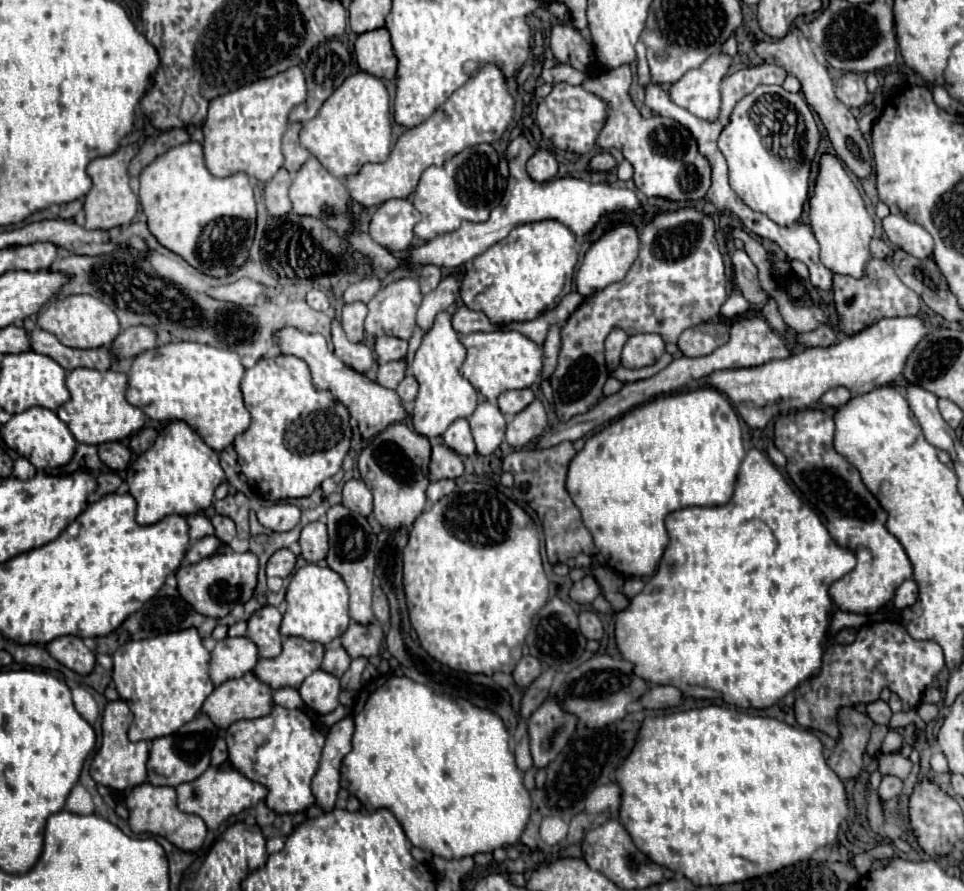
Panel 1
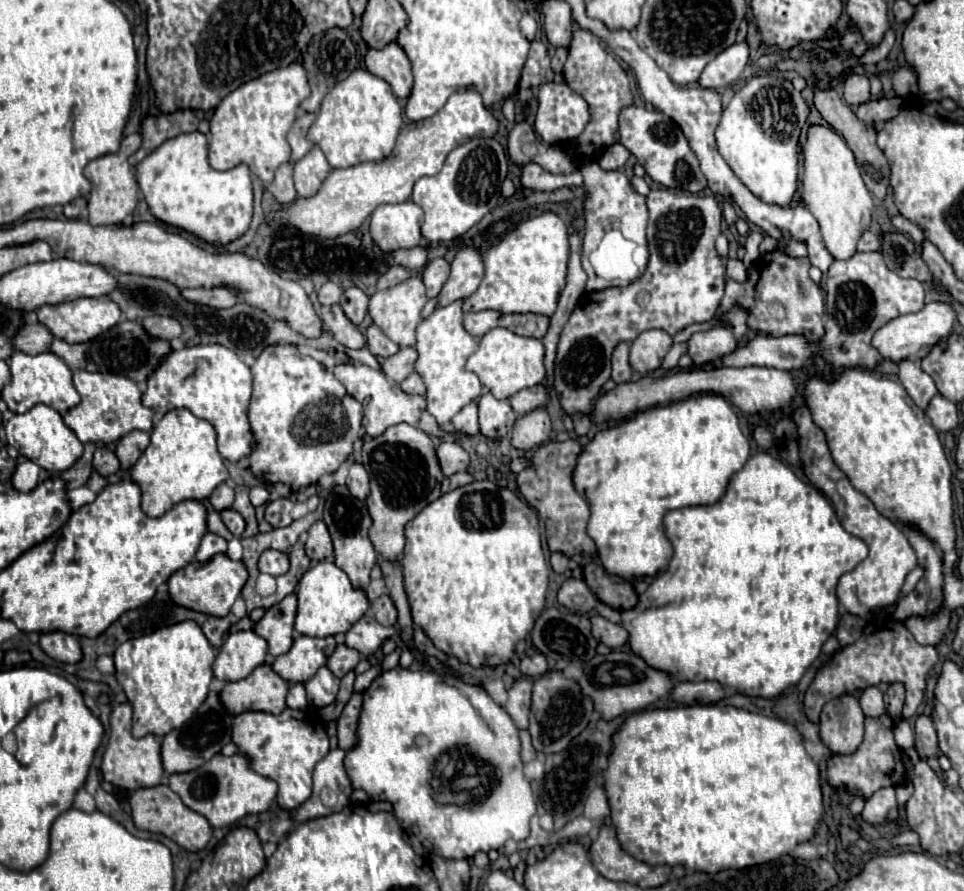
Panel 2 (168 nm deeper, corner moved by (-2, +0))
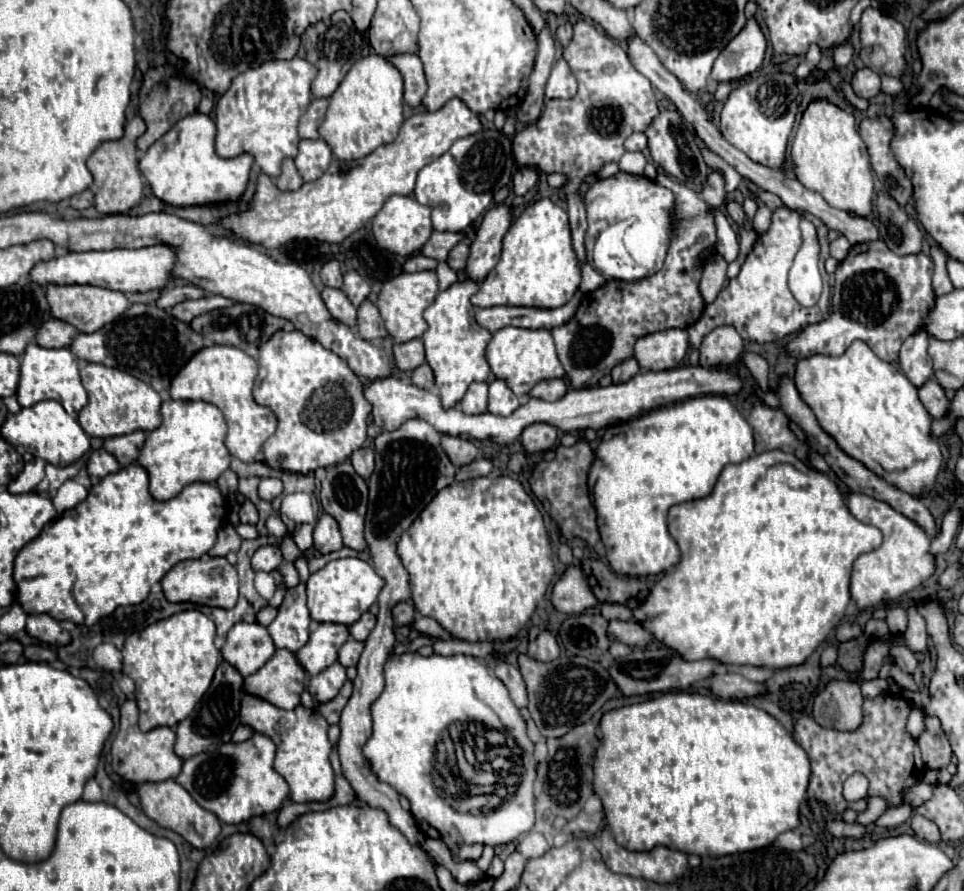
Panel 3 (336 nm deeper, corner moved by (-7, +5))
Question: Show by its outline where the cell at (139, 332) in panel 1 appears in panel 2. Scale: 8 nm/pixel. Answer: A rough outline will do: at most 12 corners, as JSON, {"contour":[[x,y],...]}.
{"contour":[[150,316],[142,320],[148,336],[174,340],[180,324],[172,318]]}

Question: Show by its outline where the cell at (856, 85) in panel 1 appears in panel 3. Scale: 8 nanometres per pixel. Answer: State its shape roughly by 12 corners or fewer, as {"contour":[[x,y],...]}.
{"contour":[[863,67],[851,87],[859,97],[871,99],[881,91],[881,77]]}

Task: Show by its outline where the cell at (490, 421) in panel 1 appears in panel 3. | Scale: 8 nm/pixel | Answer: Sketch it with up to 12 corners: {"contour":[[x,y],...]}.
{"contour":[[503,379],[489,383],[489,411],[511,415],[517,395]]}

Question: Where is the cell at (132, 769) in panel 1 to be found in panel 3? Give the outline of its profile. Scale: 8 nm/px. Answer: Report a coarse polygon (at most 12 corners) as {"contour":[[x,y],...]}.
{"contour":[[137,703],[121,705],[111,745],[115,771],[131,783],[175,779],[175,731],[137,727]]}

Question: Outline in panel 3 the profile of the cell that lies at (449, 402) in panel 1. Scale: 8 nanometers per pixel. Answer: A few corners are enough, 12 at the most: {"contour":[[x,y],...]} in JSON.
{"contour":[[455,281],[425,309],[427,363],[445,407],[487,381],[491,331],[479,283]]}

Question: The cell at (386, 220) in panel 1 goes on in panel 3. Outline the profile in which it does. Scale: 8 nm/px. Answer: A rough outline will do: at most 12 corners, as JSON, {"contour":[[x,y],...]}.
{"contour":[[391,195],[373,219],[381,249],[411,257],[429,241],[429,207]]}

